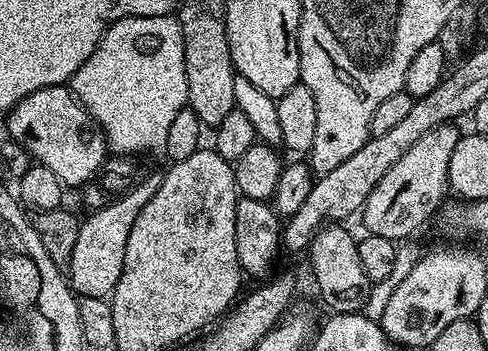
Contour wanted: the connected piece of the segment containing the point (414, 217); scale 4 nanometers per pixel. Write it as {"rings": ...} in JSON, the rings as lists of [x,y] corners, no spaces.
{"rings":[[[455,123],[438,125],[425,136],[420,136],[407,152],[384,174],[360,211],[364,230],[372,235],[387,237],[395,242],[409,238],[434,214],[449,191],[448,167],[452,151],[462,132]]]}

